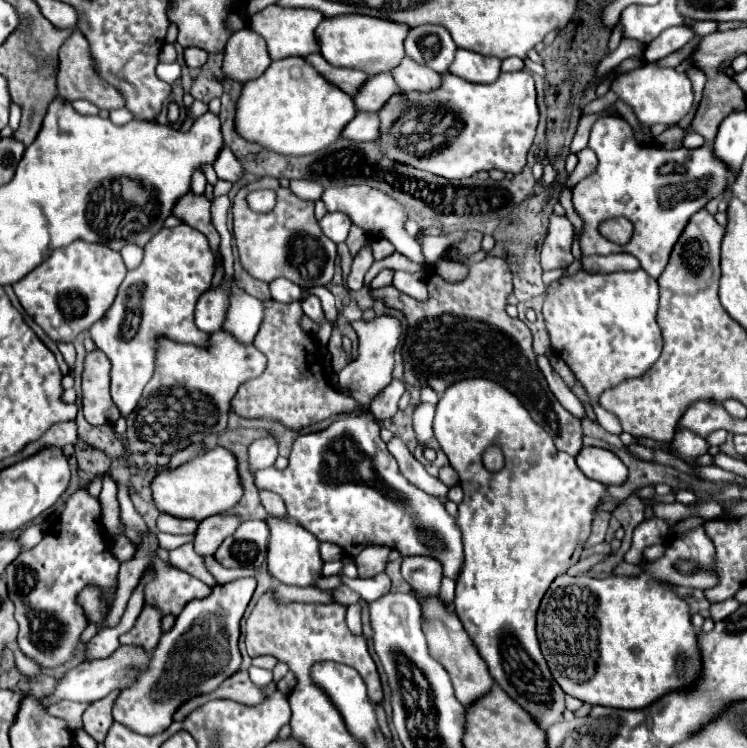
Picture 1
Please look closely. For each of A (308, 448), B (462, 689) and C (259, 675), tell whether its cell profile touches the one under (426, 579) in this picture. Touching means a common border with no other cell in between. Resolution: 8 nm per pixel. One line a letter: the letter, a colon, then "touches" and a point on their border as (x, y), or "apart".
A: touches (428, 555)
B: touches (430, 597)
C: apart

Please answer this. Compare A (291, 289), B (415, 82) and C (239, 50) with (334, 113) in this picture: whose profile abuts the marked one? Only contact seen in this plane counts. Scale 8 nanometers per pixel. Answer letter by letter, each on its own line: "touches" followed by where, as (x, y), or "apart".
A: apart
B: apart
C: touches (260, 75)

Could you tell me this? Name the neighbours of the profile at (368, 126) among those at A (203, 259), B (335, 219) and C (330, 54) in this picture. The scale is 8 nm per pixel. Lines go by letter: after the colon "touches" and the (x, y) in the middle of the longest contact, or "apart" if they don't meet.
A: apart
B: apart
C: apart

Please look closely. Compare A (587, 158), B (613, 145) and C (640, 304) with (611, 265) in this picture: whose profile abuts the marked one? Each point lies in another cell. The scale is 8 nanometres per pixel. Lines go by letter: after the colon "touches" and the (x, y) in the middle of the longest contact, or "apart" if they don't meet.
A: apart
B: touches (617, 253)
C: touches (610, 271)

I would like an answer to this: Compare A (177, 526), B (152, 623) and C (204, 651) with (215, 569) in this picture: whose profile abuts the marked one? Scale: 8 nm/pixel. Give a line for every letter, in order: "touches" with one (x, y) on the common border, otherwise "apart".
A: apart
B: apart
C: touches (236, 579)

